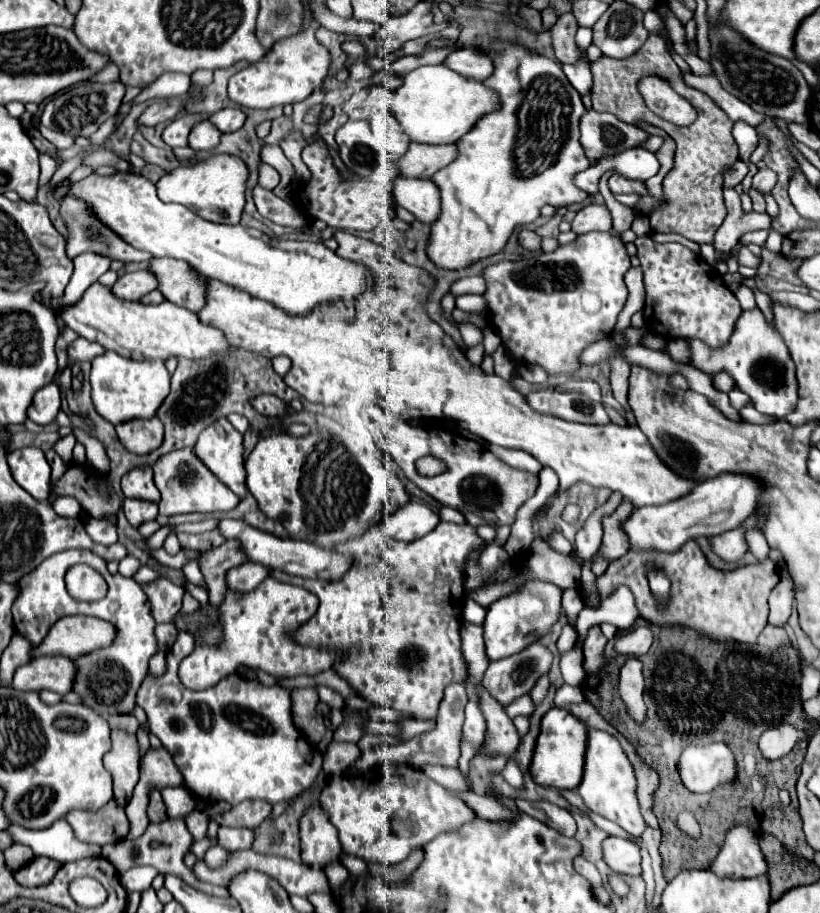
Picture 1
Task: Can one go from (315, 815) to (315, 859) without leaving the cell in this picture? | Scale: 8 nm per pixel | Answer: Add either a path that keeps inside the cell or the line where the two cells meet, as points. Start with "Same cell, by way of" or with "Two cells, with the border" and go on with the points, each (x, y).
Same cell, by way of (316, 834), (311, 848), (313, 859)

